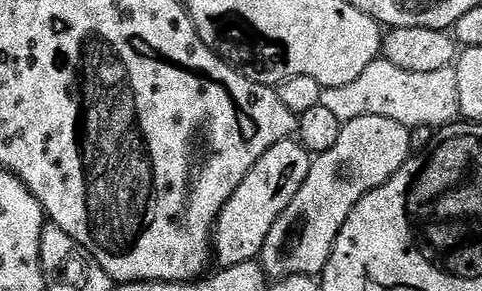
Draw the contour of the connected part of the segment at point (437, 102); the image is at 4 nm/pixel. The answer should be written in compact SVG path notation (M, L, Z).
M385 57L374 63L348 85L327 87L322 93L322 106L337 117L341 124L356 117L392 117L400 125L409 127L433 127L441 129L453 124L459 118L457 97L457 73L453 66L438 69L436 72L416 73L400 69Z

